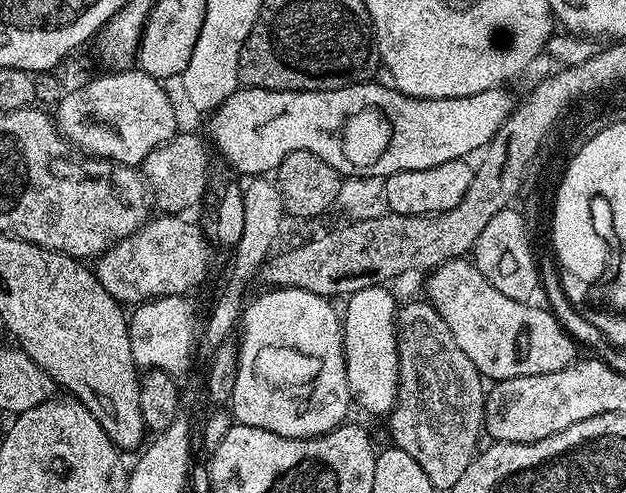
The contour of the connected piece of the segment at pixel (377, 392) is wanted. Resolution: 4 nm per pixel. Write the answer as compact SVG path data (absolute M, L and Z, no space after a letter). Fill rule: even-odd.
M388 288L360 290L347 299L348 307L342 310L344 331L344 359L346 360L346 380L350 384L352 401L357 407L372 414L391 415L396 405L396 393L400 387L398 372L398 348L396 347L396 311L398 301ZM384 321L388 338L356 338L359 334L372 334Z

